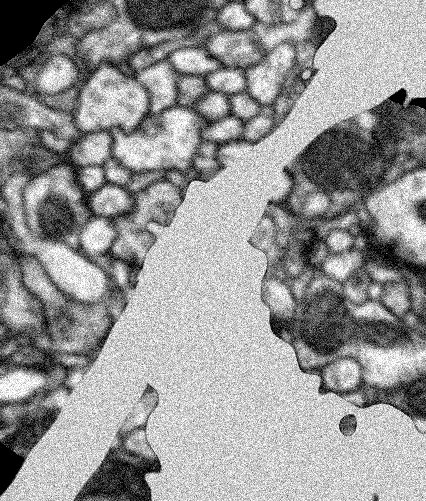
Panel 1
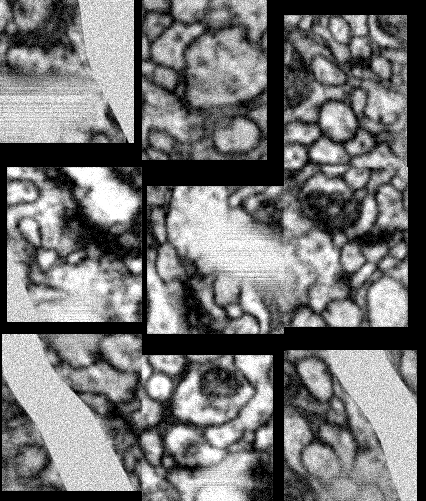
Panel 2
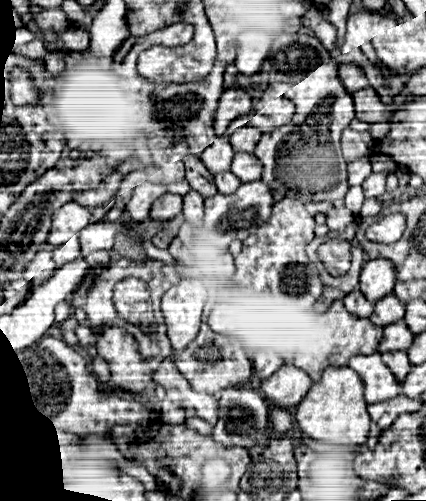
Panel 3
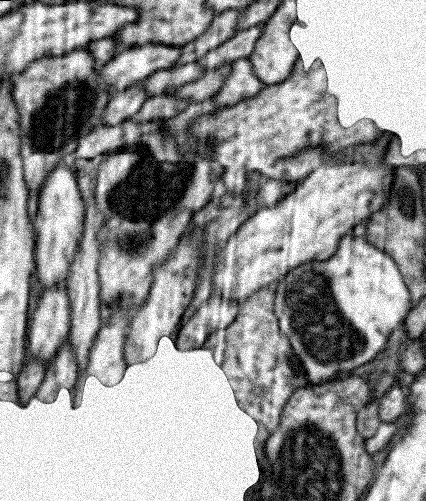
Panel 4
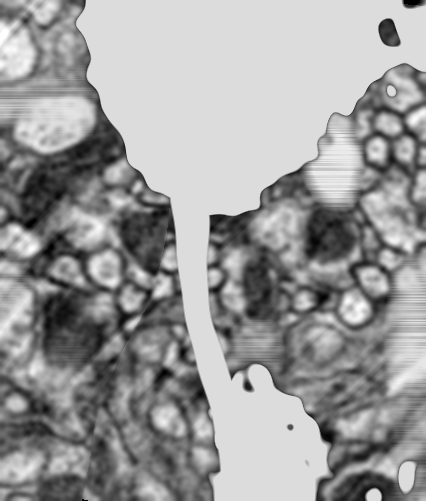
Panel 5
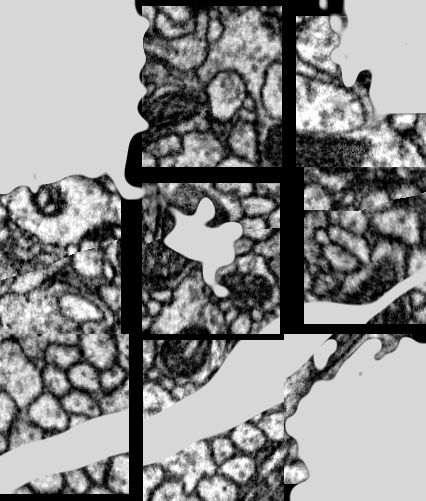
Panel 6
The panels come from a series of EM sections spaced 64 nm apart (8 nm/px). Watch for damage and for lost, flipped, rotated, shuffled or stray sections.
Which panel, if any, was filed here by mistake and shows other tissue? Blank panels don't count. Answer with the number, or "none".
4

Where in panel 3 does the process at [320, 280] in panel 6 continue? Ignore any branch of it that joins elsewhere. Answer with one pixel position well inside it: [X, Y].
[180, 252]

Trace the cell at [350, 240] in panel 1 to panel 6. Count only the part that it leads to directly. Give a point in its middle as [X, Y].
[86, 263]

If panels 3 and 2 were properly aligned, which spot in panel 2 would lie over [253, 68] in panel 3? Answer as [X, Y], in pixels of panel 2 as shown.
[314, 399]

